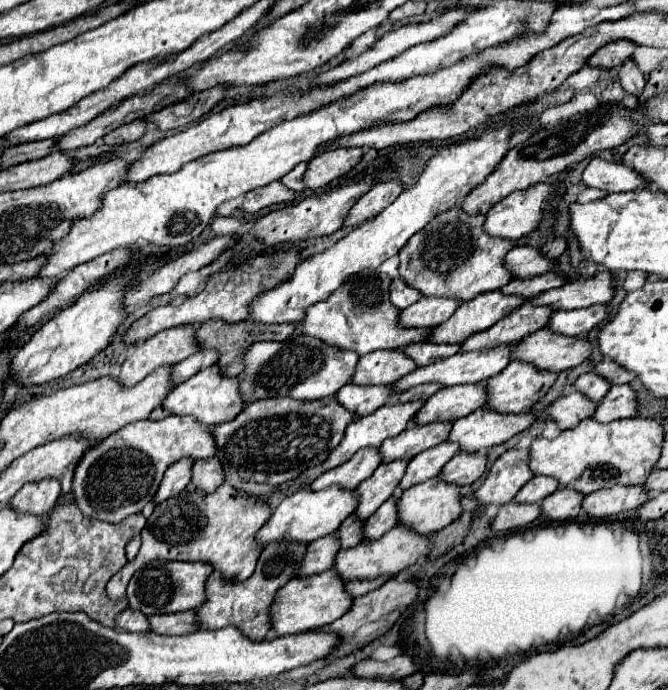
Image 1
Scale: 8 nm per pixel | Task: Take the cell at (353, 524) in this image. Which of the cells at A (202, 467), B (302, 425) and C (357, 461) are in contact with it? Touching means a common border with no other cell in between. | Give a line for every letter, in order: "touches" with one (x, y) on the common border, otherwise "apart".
A: apart
B: apart
C: apart

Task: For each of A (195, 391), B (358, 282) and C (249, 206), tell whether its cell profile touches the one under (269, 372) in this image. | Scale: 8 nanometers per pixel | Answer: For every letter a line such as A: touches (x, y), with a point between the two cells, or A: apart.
A: touches (240, 390)
B: touches (333, 345)
C: apart

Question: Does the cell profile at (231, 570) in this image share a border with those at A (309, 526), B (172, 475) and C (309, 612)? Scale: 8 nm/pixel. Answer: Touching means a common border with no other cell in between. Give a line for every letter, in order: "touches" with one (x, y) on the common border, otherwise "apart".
A: touches (261, 527)
B: touches (171, 496)
C: apart

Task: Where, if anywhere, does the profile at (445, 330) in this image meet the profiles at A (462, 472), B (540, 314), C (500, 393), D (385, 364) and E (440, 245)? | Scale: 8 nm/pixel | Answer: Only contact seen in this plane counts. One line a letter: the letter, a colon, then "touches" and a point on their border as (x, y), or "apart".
A: apart
B: touches (495, 322)
C: apart
D: apart
E: touches (481, 293)

